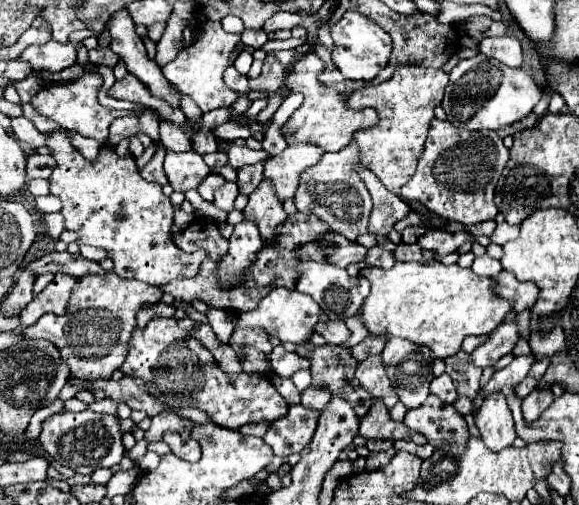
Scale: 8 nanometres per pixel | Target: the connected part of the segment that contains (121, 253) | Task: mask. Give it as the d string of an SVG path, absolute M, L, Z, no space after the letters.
M63 132L49 134L47 148L51 150L51 154L57 160L57 168L49 176L51 194L61 198L61 202L63 202L61 214L65 216L65 228L77 232L77 236L79 236L77 244L89 244L89 246L103 248L109 254L109 258L113 260L117 276L143 280L153 286L167 284L175 278L193 278L199 273L205 256L207 258L207 252L197 250L189 254L181 252L173 244L173 204L171 204L169 196L165 196L161 192L159 184L153 184L153 182L147 182L141 178L133 156L119 158L113 152L113 148L109 144L105 144L101 148L97 160L89 162L79 154L77 148L71 146L69 138Z

